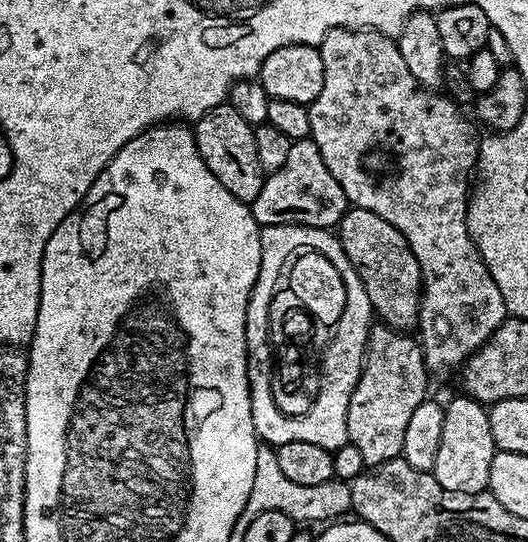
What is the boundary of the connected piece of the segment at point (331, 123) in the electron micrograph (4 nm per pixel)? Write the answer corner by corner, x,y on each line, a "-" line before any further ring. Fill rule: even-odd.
337,26
326,33
320,44
320,49
324,60
324,88
320,88
320,96
316,96
316,100
308,107
310,137
314,139
316,148
320,148
320,156
324,156
324,164
328,164
328,172
332,172
332,176
336,176
336,184
340,184
340,188
344,188
347,203
351,207
359,206
368,208
368,212
376,212
376,216
388,220
388,224
392,224
392,228
396,228
402,233
404,240
408,240
422,273
422,307
418,313
416,334
422,344
426,369
431,375
450,374
453,370
455,373
494,335
496,328
500,328
500,324
508,317
504,296
500,296
500,288
496,288
496,280
492,280
492,272
488,272
476,244
470,239
466,223
468,187
471,185
472,171
478,161
479,139
477,137
474,139
469,124
462,119
463,111
453,98
445,93
435,92
433,89
418,85
416,76
412,76
412,72
408,72
408,64
404,64
404,56
400,56
400,48
393,37
380,34
376,30
349,30
343,26

